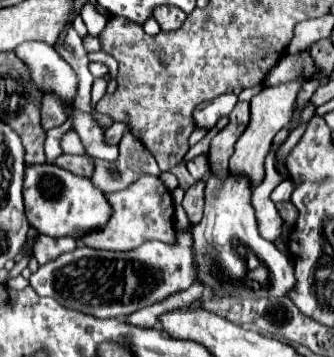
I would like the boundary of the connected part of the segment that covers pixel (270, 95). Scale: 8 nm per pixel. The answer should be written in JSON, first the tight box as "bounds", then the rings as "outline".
{"bounds":[230,81,302,187],"outline":[[[290,81],[290,83],[282,83],[276,87],[264,87],[262,93],[258,93],[252,101],[250,101],[250,123],[246,127],[246,131],[240,135],[240,139],[234,145],[234,155],[230,159],[230,171],[236,177],[246,177],[252,187],[258,187],[264,179],[264,159],[270,153],[272,147],[272,139],[274,135],[284,129],[290,119],[292,119],[292,107],[296,101],[296,93],[300,89],[302,81]]]}

